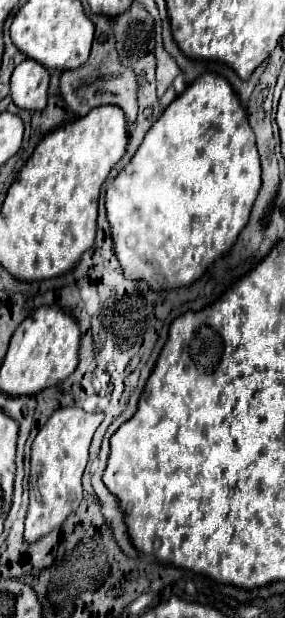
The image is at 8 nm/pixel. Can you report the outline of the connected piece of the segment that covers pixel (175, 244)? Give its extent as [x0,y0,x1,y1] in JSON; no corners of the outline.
[105,73,261,291]

